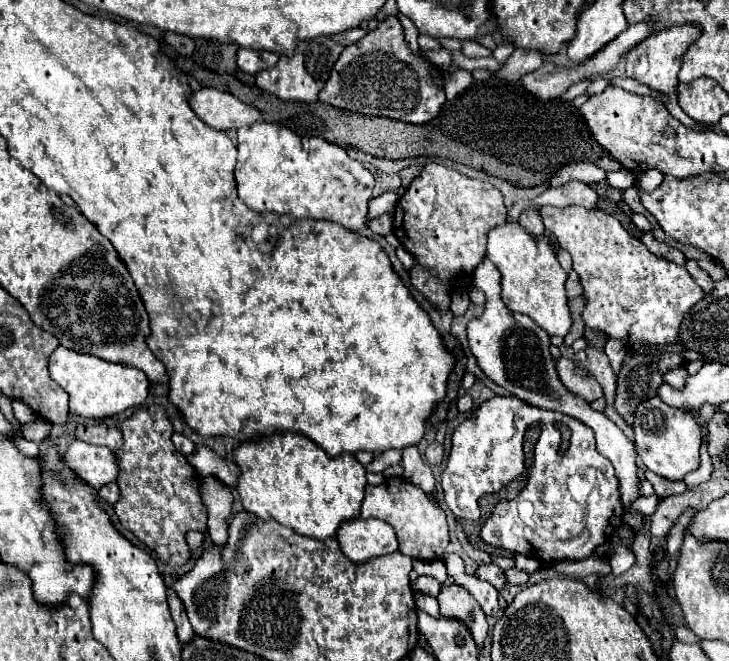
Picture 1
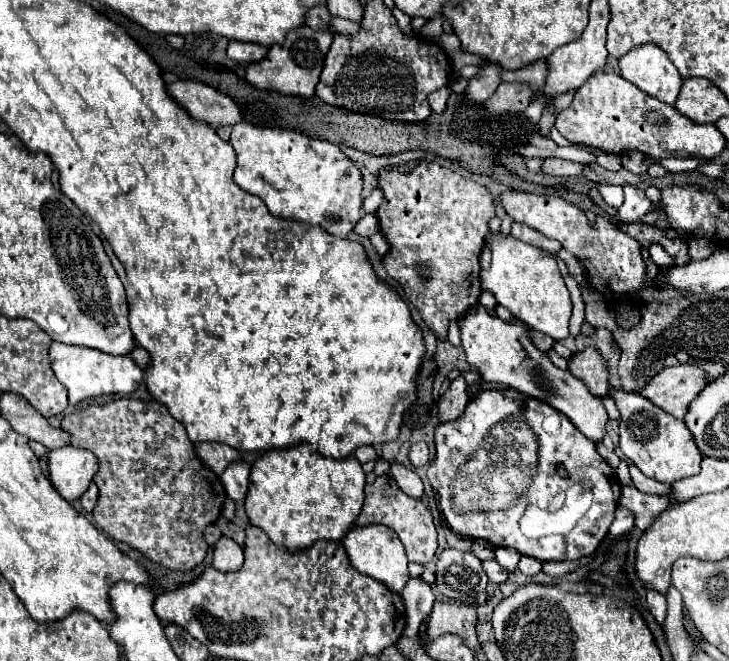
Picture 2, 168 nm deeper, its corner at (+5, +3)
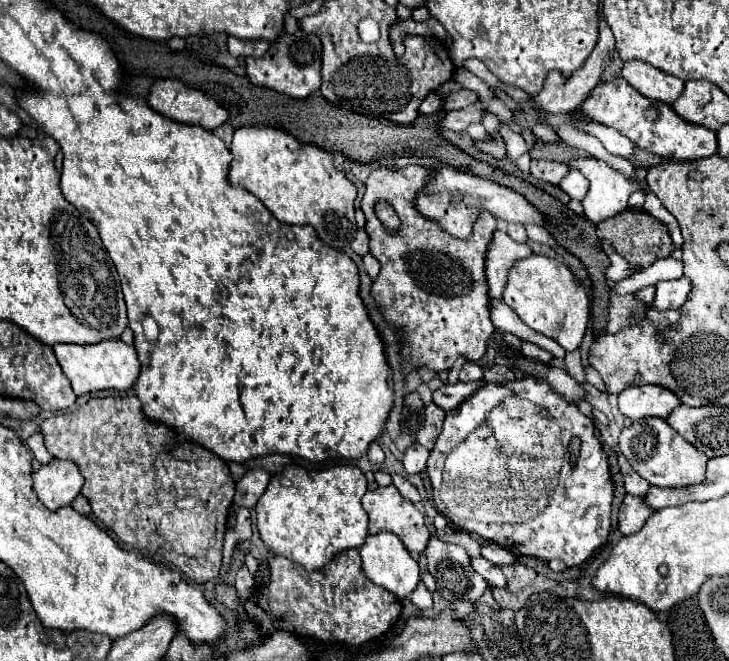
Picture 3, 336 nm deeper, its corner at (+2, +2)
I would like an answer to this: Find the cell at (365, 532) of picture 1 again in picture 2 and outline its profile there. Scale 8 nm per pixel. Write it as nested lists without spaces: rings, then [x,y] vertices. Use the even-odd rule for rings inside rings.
[[[371,524],[367,528],[353,528],[345,538],[343,538],[345,550],[349,554],[349,560],[353,564],[353,568],[357,568],[361,574],[371,576],[379,582],[383,582],[387,588],[391,588],[391,592],[401,594],[401,590],[405,588],[407,580],[409,580],[409,570],[407,570],[407,556],[405,556],[405,548],[399,540],[399,536],[381,526],[381,524]]]

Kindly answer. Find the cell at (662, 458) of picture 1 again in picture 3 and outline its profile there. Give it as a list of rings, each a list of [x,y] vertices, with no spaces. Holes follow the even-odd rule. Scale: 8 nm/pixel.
[[[640,419],[620,433],[620,449],[634,471],[656,487],[686,487],[704,481],[706,455],[678,435],[664,419]]]

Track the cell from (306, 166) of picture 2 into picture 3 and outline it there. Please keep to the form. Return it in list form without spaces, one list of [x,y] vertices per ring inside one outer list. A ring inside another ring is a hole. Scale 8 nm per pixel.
[[[240,127],[234,131],[234,139],[230,145],[232,151],[232,165],[230,165],[230,183],[240,185],[254,193],[266,209],[280,219],[280,223],[288,225],[312,225],[322,241],[330,247],[344,249],[356,235],[356,219],[354,219],[354,201],[356,201],[356,187],[346,177],[342,169],[336,169],[334,155],[310,145],[302,143],[290,133],[276,129],[276,127]]]

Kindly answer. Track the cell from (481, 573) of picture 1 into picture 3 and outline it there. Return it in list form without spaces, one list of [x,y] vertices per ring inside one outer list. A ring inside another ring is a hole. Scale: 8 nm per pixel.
[[[432,537],[424,555],[428,557],[428,569],[436,579],[438,593],[446,601],[474,603],[488,589],[486,579],[470,567],[470,555],[464,547]]]

